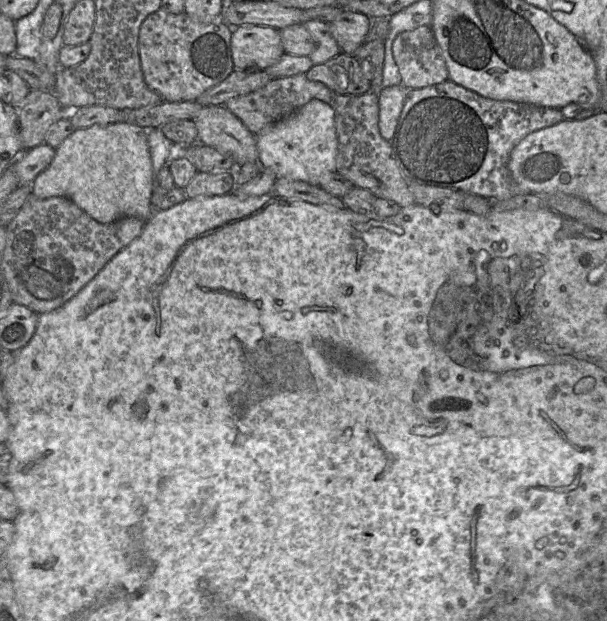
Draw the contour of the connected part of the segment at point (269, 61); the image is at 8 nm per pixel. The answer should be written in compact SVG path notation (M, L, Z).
M255 25L232 28L231 54L237 71L265 70L285 54L280 31Z

